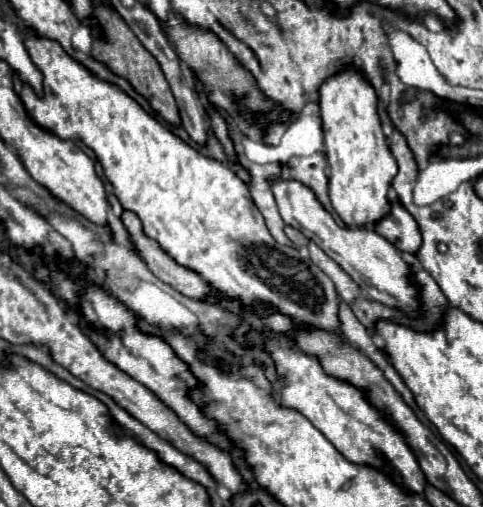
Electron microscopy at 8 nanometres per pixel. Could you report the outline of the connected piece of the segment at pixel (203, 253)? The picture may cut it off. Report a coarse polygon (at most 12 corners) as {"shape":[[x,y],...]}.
{"shape":[[24,28],[30,118],[228,298],[340,332],[232,168]]}

